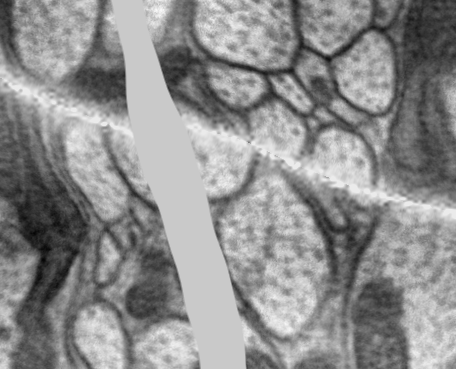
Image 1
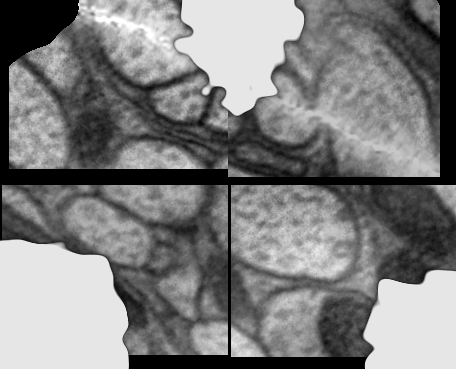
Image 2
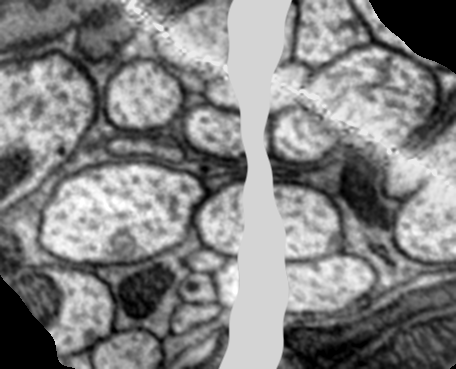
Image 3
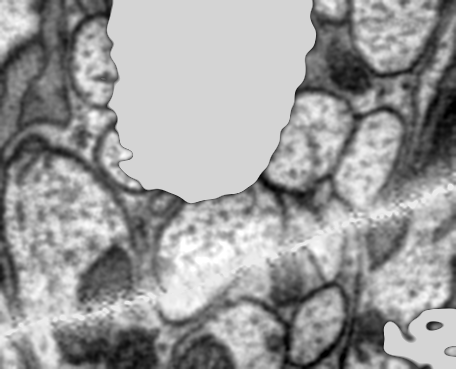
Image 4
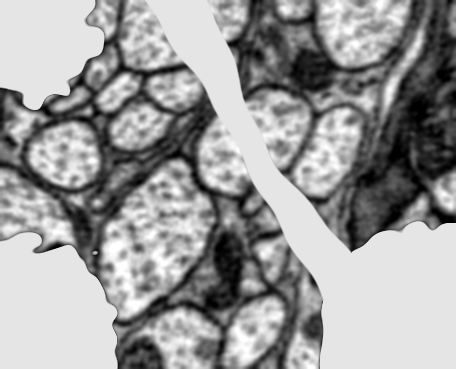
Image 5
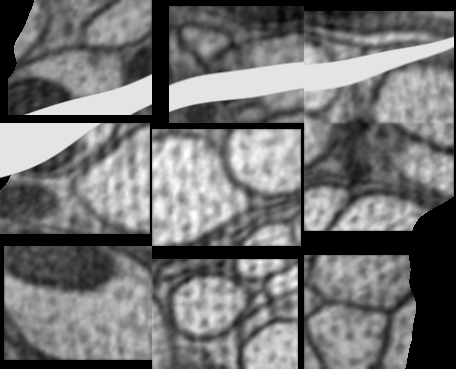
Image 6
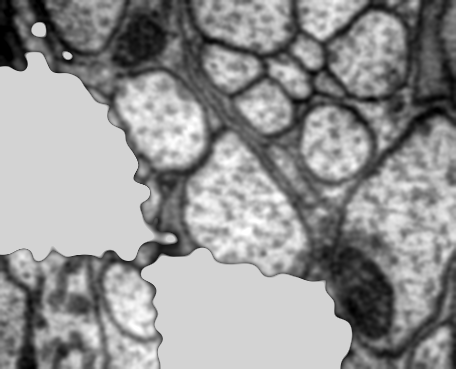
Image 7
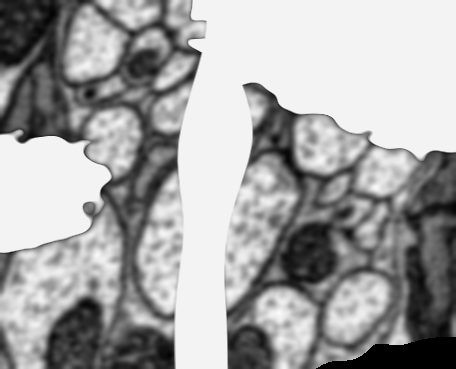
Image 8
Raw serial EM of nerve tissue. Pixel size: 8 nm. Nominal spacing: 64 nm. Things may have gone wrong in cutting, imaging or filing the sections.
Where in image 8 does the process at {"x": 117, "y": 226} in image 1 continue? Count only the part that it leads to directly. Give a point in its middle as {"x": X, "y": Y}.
{"x": 351, "y": 209}

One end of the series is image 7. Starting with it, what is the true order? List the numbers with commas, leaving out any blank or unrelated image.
7, 2, 4, 5, 6, 1, 3, 8

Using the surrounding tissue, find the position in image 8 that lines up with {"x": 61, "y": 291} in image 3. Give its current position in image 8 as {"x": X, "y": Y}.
{"x": 260, "y": 324}

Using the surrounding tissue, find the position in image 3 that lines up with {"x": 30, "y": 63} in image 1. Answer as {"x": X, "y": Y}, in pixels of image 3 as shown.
{"x": 434, "y": 255}

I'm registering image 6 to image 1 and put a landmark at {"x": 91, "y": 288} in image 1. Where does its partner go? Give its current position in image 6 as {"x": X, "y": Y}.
{"x": 177, "y": 22}

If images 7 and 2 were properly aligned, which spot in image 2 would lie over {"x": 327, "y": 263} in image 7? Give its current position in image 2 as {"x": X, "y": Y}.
{"x": 366, "y": 206}

